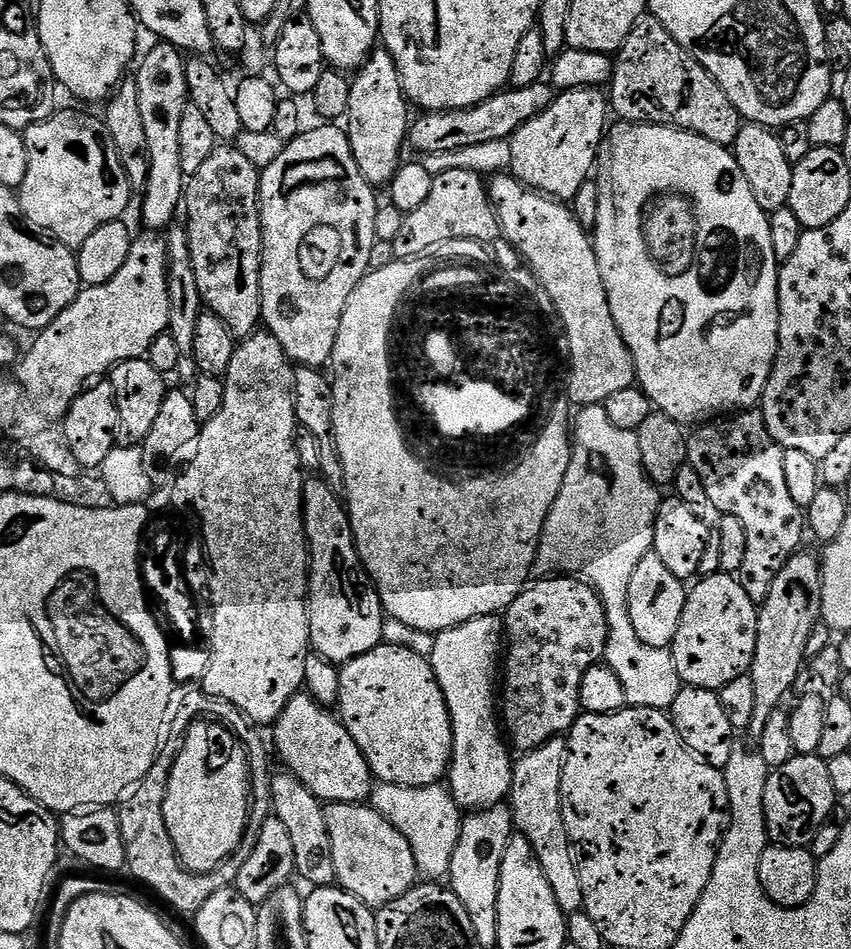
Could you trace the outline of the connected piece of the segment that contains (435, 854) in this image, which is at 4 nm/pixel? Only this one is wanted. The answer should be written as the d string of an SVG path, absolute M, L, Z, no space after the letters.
M377 783L370 797L371 807L376 809L414 850L416 871L425 881L440 882L450 870L450 858L454 858L454 846L458 846L458 834L462 823L462 810L457 806L451 791L440 784L425 788L394 786Z

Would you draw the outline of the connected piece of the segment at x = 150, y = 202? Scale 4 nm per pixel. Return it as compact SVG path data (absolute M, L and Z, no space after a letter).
M153 43L153 48L139 61L140 69L134 73L138 86L138 107L142 109L142 126L146 130L146 146L150 158L150 174L142 189L144 205L140 216L149 233L160 234L173 227L176 211L181 211L186 187L182 170L182 157L178 146L178 130L182 127L182 114L190 107L186 80L186 60L173 44Z

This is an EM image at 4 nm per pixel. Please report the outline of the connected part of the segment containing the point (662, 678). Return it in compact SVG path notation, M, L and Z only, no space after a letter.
M590 404L579 409L580 417L575 417L574 427L571 429L572 438L572 457L570 458L570 466L566 470L566 478L562 490L558 494L558 498L552 504L552 509L548 512L548 517L544 523L544 529L540 535L540 545L536 551L536 562L534 572L537 577L543 578L553 574L575 574L577 577L583 578L592 585L592 589L602 598L602 606L606 610L606 622L608 623L608 645L604 651L604 660L609 668L614 670L614 674L618 674L622 686L626 690L626 698L628 704L634 708L655 708L658 701L656 699L661 696L664 702L671 701L674 695L674 687L672 688L672 680L676 676L676 667L674 666L674 658L671 651L666 648L651 648L646 646L646 642L642 642L638 638L638 633L634 631L634 622L630 622L630 610L628 609L628 591L630 590L630 578L634 574L634 566L638 566L638 562L642 562L642 558L646 558L646 554L652 551L652 543L654 542L654 522L656 515L660 509L660 501L662 499L657 485L648 479L644 472L644 463L642 462L642 450L638 446L638 438L635 432L630 430L618 430L618 426L614 426L614 422L610 422L610 417L606 415L606 410L599 404Z

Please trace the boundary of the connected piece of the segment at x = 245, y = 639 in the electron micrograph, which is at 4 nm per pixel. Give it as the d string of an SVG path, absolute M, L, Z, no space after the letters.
M260 330L247 337L237 347L234 358L230 362L228 371L224 373L224 397L222 398L222 410L213 420L207 421L200 429L200 437L194 445L194 455L187 461L188 476L177 475L171 489L176 491L176 501L180 504L195 505L204 518L206 528L206 544L204 548L196 546L196 550L190 552L190 574L192 580L196 578L196 564L200 566L198 574L210 574L210 584L216 598L216 640L214 640L214 653L212 667L206 671L204 692L212 698L232 704L244 716L247 716L256 726L275 725L277 718L286 710L286 702L294 698L296 693L304 688L304 675L306 674L306 658L310 655L308 643L308 561L310 549L308 539L304 533L304 482L306 472L300 467L298 450L296 449L296 394L294 391L294 364L289 360L284 348L267 331Z

